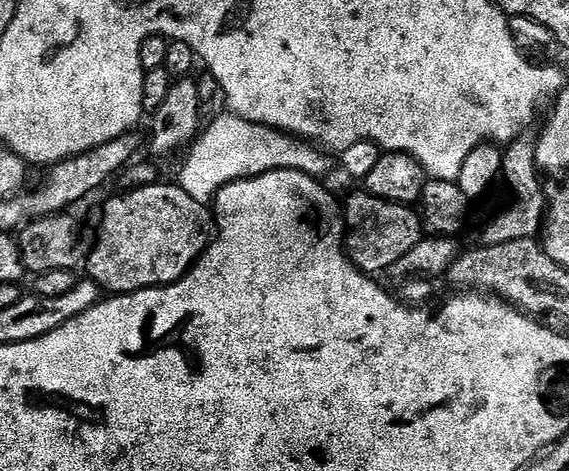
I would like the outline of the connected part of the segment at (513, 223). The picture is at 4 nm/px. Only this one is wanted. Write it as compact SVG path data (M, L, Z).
M524 133L518 139L506 146L503 151L502 182L507 182L511 190L511 204L488 225L483 231L482 246L505 245L505 241L521 241L533 239L540 234L545 222L545 191L539 184L541 172L535 156L535 139L530 134Z

